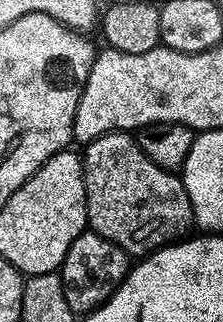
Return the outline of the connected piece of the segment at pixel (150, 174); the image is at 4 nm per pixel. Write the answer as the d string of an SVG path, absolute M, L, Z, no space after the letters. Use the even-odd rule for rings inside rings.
M111 131L86 144L82 152L83 180L87 190L87 221L90 230L113 241L131 257L146 257L158 247L166 247L186 236L195 223L195 214L185 193L182 178L174 171L153 165L139 148L136 136L126 131Z

